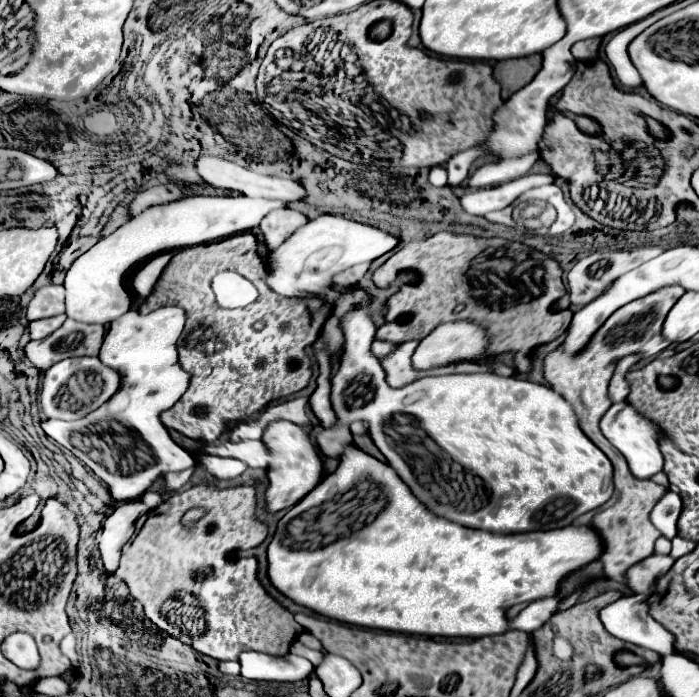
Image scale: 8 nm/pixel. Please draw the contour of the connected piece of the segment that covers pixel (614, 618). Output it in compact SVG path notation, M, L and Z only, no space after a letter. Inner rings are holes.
M645 595L621 597L619 601L607 605L607 613L601 613L601 621L611 635L651 649L661 657L675 651L673 635L649 615Z

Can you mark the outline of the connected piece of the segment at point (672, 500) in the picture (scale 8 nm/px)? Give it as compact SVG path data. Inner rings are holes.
M669 489L661 501L657 501L657 507L651 511L651 523L667 537L673 539L677 535L677 519L681 513L681 497Z

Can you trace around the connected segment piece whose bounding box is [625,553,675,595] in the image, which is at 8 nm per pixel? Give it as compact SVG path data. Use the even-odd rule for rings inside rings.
M669 553L667 555L651 555L651 557L643 559L641 563L633 565L629 569L629 573L625 573L625 583L633 593L651 595L657 579L663 577L673 567L673 563L675 563L675 559Z

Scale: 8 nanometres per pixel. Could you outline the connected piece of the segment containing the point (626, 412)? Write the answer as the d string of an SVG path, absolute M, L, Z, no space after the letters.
M627 401L613 403L611 409L607 409L605 417L601 419L601 431L625 455L637 479L649 479L663 469L663 455L659 451L659 441L665 437L665 431L655 421L637 413L635 407L631 407Z

